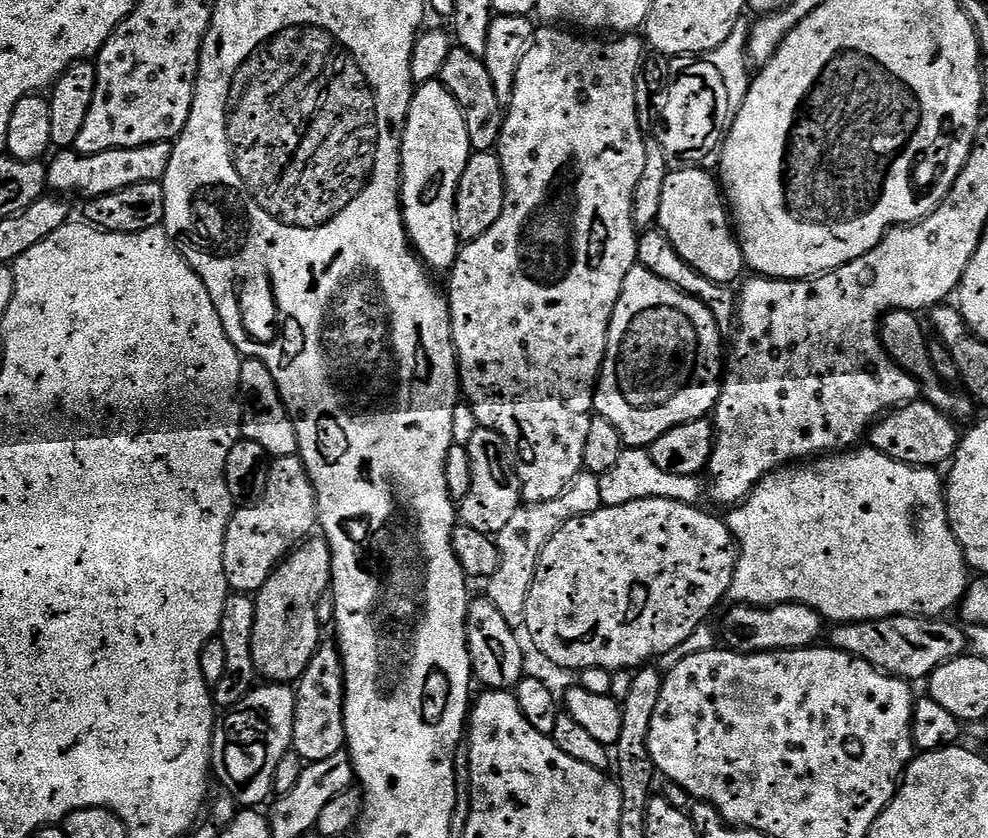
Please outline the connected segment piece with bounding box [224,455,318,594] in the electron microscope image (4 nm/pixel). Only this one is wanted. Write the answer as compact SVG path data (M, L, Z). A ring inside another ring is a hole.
M299 455L273 459L266 494L254 506L237 507L224 535L224 565L229 589L236 594L259 592L281 561L313 535L317 524L316 491Z

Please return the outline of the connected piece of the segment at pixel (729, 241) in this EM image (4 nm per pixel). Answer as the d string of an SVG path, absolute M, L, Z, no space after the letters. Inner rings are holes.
M680 166L669 171L666 186L662 186L658 228L668 235L674 250L678 250L700 276L716 284L732 286L736 279L739 281L745 275L744 252L740 249L721 185L717 177L708 172L711 171L700 166Z

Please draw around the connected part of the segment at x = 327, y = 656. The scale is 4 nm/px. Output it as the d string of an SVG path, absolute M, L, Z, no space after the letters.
M321 643L316 649L306 670L295 685L296 705L294 706L294 734L292 748L305 762L322 762L322 758L330 758L334 754L345 751L344 743L344 663L340 657L340 649L335 643Z

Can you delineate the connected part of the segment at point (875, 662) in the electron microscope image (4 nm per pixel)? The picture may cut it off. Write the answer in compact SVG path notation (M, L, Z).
M887 616L881 620L854 620L851 624L837 623L832 632L831 647L862 658L879 672L897 676L909 682L927 681L938 666L969 651L968 636L948 620L932 620L928 616Z

